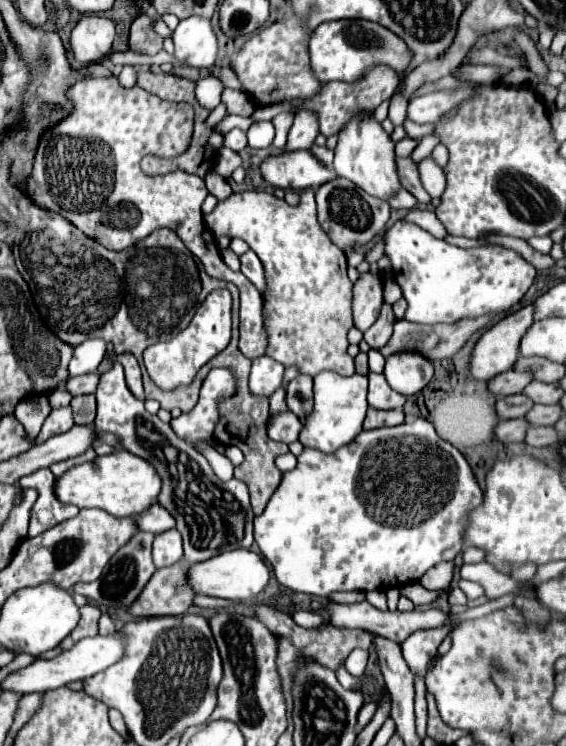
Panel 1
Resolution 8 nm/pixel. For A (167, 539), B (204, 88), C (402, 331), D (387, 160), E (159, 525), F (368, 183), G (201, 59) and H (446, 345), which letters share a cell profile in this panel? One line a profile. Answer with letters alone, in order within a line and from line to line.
A
B
C H
D F
E
G

